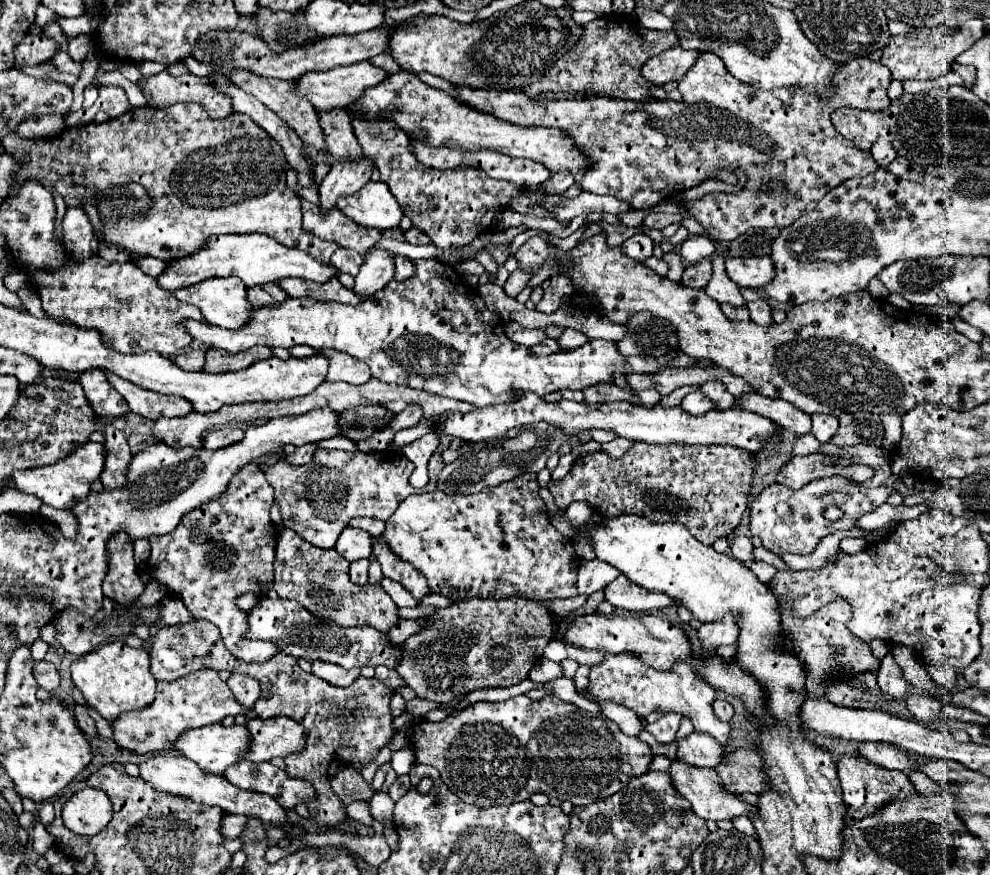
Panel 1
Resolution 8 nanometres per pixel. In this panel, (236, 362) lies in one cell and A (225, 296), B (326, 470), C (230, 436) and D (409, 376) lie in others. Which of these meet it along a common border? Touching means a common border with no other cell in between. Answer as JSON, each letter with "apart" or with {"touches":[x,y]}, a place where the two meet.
{"A":"apart","B":"apart","C":"apart","D":{"touches":[240,350]}}

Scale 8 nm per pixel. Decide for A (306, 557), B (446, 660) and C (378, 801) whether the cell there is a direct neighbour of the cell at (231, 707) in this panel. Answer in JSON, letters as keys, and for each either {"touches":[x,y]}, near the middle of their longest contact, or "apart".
{"A":"apart","B":"apart","C":"apart"}

